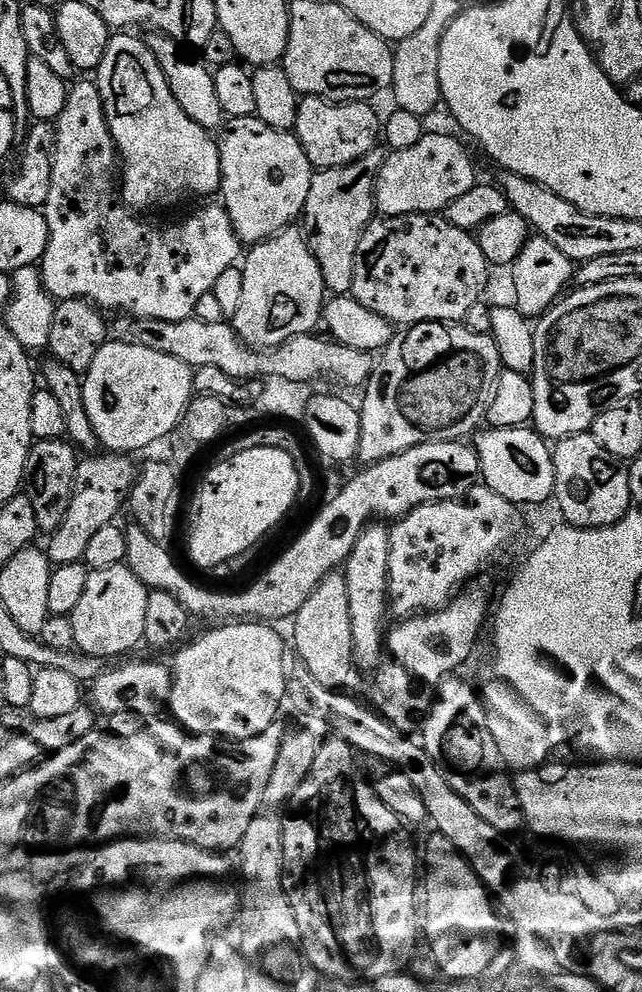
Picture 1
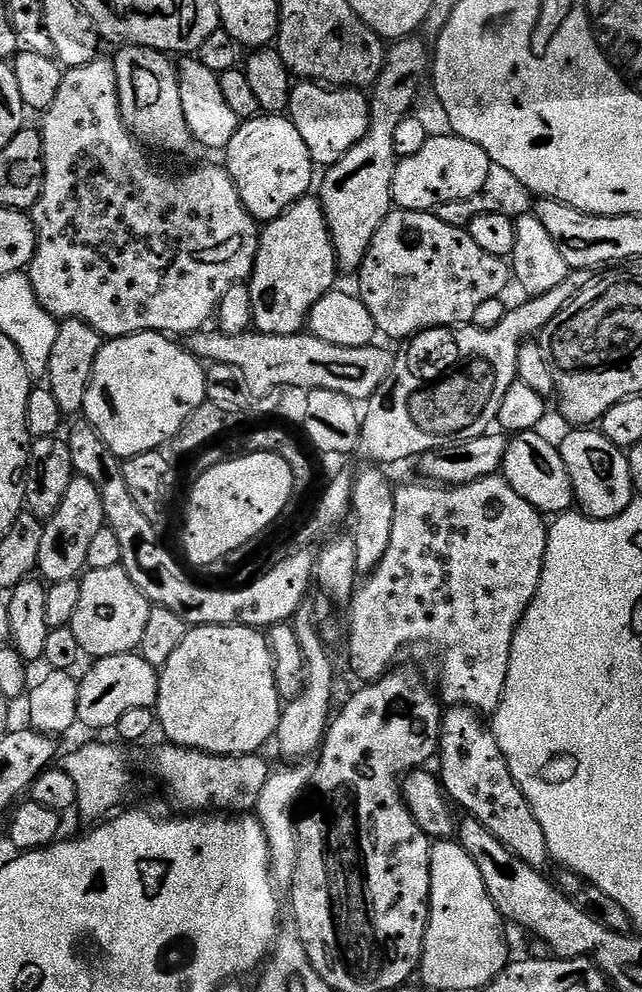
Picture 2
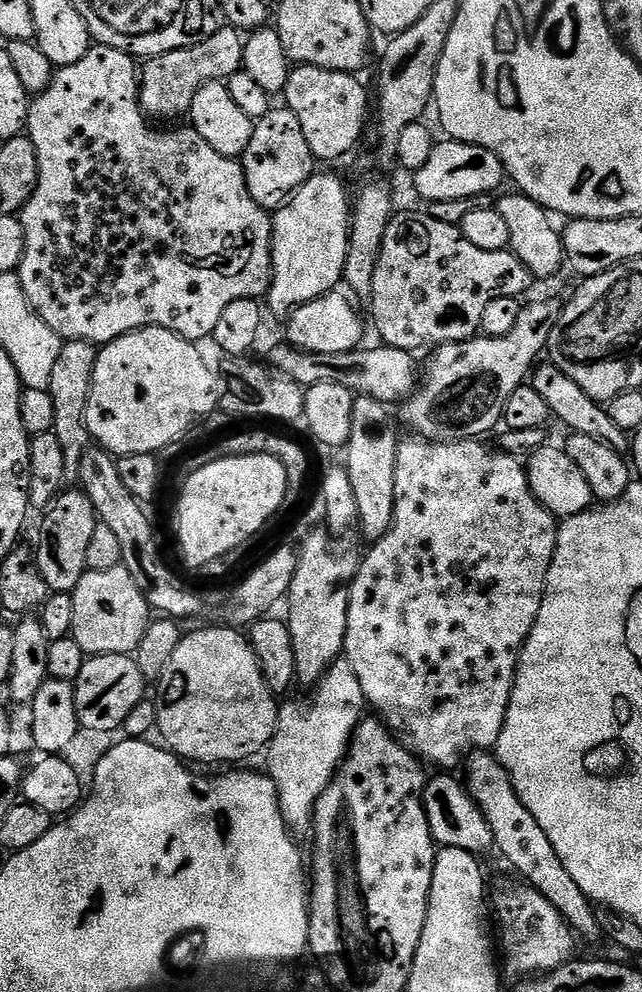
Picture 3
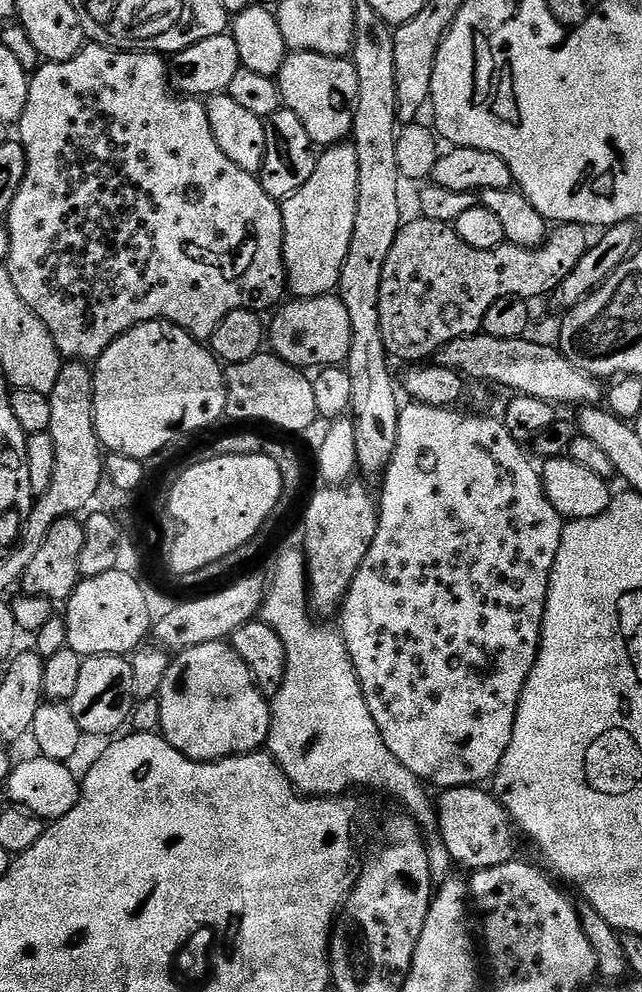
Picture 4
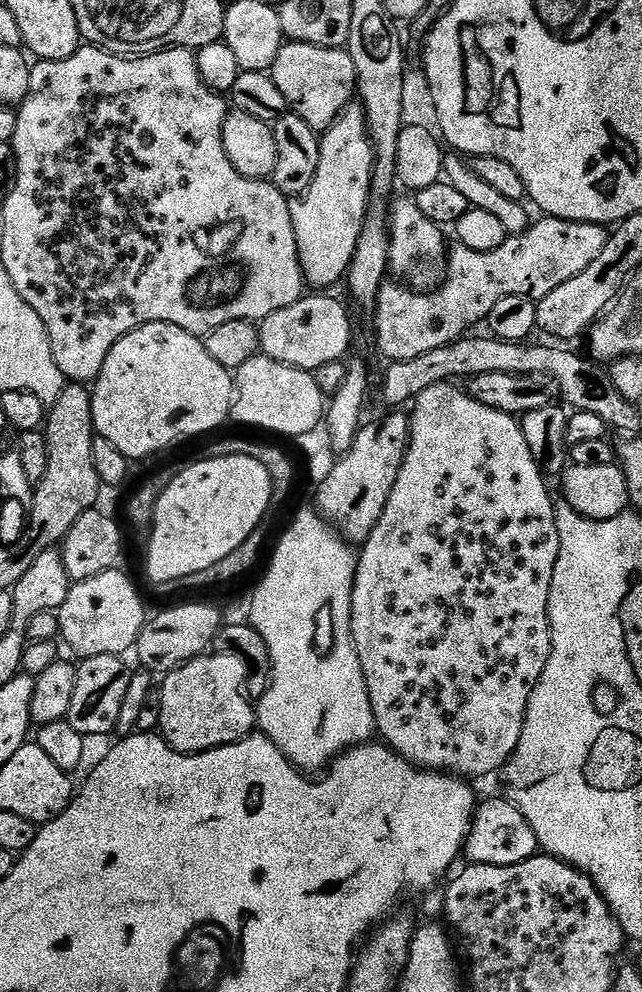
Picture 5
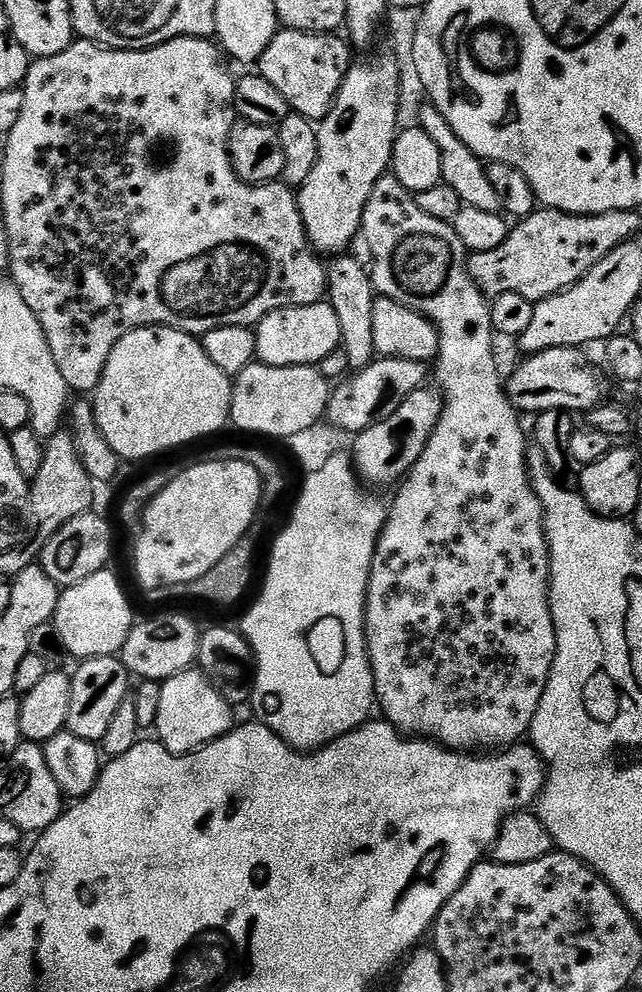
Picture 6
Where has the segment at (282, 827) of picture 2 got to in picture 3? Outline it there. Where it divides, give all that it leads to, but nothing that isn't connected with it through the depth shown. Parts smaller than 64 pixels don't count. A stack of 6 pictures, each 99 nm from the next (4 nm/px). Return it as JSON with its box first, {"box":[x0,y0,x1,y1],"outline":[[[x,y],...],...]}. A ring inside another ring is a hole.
{"box":[266,658,366,837],"outline":[[[341,658],[325,672],[320,683],[315,685],[312,700],[303,704],[300,700],[292,700],[289,704],[281,703],[276,717],[276,732],[268,743],[266,757],[268,756],[267,775],[271,776],[278,802],[280,813],[286,822],[288,831],[293,837],[307,837],[312,830],[312,811],[316,809],[316,802],[322,790],[326,788],[334,778],[334,774],[340,768],[340,763],[348,755],[348,746],[352,742],[352,734],[365,715],[366,701],[362,694],[362,686],[358,686],[358,678],[354,678],[354,670],[350,670],[347,660]]]}

